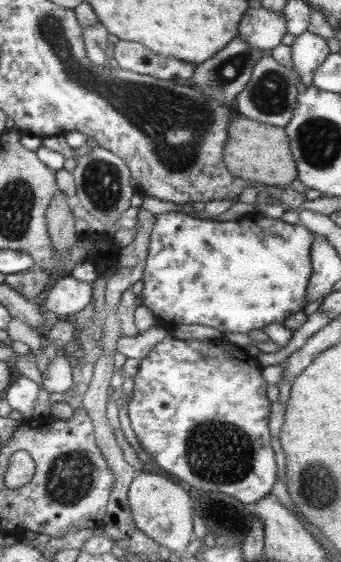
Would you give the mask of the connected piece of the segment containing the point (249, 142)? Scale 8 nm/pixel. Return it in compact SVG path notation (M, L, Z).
M235 115L238 119L228 121L228 135L222 152L222 162L230 175L250 184L288 187L297 179L297 172L289 148L289 137L283 128L272 127Z

